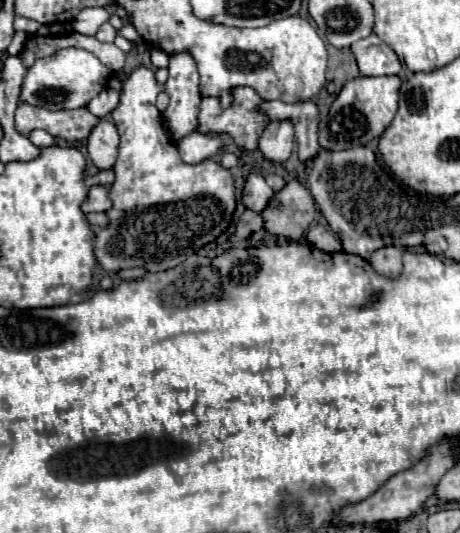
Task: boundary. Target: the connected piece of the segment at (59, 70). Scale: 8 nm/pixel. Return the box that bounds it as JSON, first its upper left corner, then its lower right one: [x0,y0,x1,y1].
[20,48,110,110]

